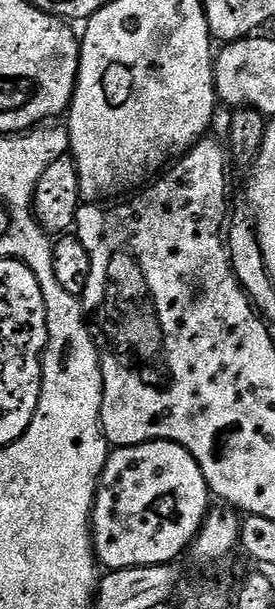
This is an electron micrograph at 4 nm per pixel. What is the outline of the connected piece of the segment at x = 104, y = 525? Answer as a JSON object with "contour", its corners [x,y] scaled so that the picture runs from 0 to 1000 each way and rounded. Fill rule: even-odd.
{"contour":[[[535,724],[524,731],[451,731],[422,736],[393,749],[389,765],[375,770],[371,783],[360,785],[360,803],[345,808],[345,836],[331,841],[331,880],[345,890],[345,911],[364,929],[411,936],[513,931],[516,928],[625,926],[640,918],[651,918],[636,915],[684,906],[695,890],[724,877],[724,867],[738,862],[738,854],[760,841],[753,823],[760,824],[760,805],[745,780],[731,780],[731,767],[702,754],[702,747],[687,747],[687,741],[673,741],[673,734],[625,724]]]}

